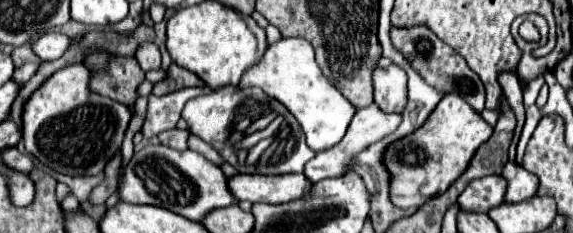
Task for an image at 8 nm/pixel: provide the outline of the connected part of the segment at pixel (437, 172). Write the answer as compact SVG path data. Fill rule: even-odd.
M448 93L418 131L392 143L384 153L384 163L392 175L392 203L402 209L422 207L428 199L442 195L454 179L468 169L472 155L492 137L492 131L494 127L490 127L478 111L474 111L456 93ZM434 153L440 153L440 161L432 159Z

